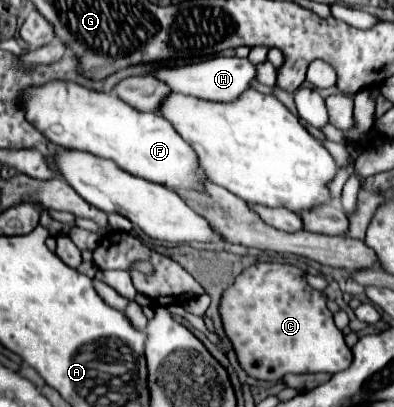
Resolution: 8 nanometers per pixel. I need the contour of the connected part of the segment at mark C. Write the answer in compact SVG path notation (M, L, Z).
M259 262L223 292L221 318L241 366L259 380L281 380L287 372L341 372L351 366L353 354L327 310L327 296L303 280L304 272L289 264Z

